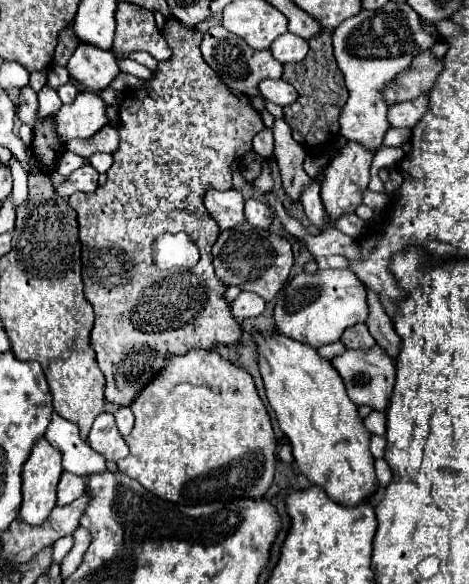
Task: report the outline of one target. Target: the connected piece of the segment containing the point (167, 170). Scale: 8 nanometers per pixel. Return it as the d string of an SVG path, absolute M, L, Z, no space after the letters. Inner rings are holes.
M170 19L164 29L160 31L164 35L164 39L168 41L168 45L172 47L172 57L168 61L160 61L158 69L156 69L156 77L152 81L146 81L146 87L136 87L136 89L128 89L124 93L124 101L118 107L118 133L120 133L120 147L112 153L114 163L112 167L106 171L106 183L102 187L98 187L96 191L92 191L92 195L88 193L74 193L68 197L68 203L72 205L72 209L76 209L78 213L78 233L80 233L80 241L82 241L82 279L84 279L84 295L90 301L90 305L94 307L94 327L90 333L90 345L96 351L96 359L98 365L106 377L106 401L110 403L118 403L118 405L130 405L130 401L140 393L140 389L152 379L152 375L156 375L162 367L164 367L164 359L170 355L184 355L192 349L212 349L214 343L222 343L222 345L236 345L242 329L240 323L234 319L234 315L230 313L230 303L224 301L222 293L224 293L224 285L220 283L220 279L216 279L214 275L214 267L212 267L212 245L218 239L220 227L218 223L208 215L202 197L208 189L220 189L226 191L232 187L232 171L230 171L230 163L234 157L242 157L244 153L248 153L252 149L252 137L256 133L260 133L264 129L262 117L260 113L250 105L248 97L242 95L234 95L216 75L216 71L210 69L210 65L202 59L200 53L200 41L202 41L202 33L198 29L186 29L178 19ZM166 231L184 231L190 235L190 239L198 245L200 249L200 263L196 263L190 269L178 269L178 271L162 271L154 265L152 261L152 241Z

